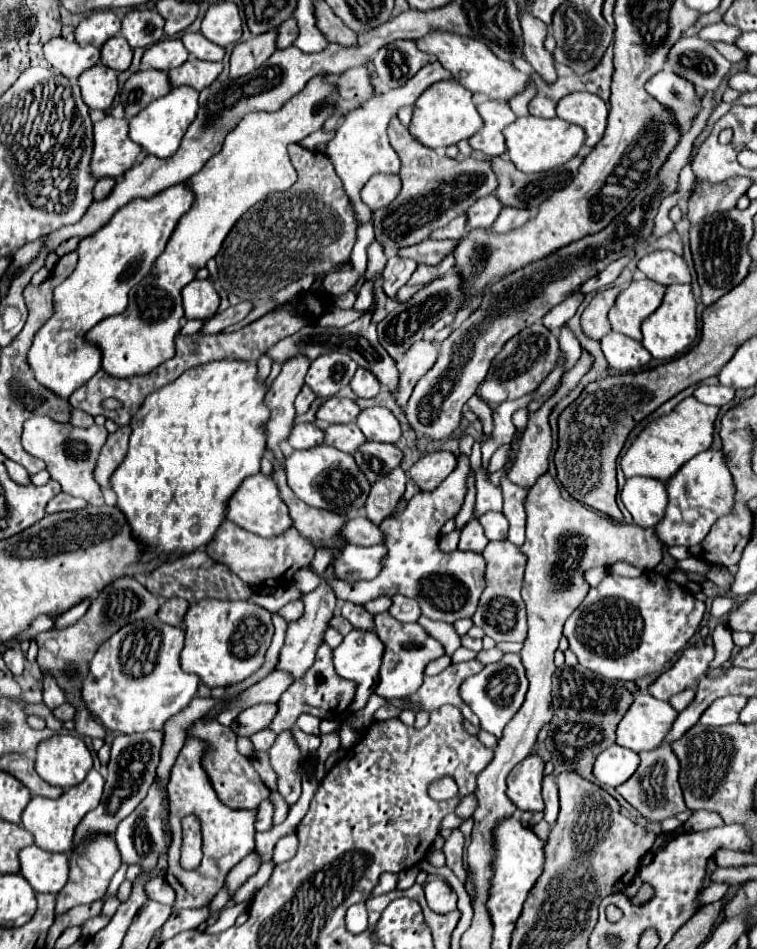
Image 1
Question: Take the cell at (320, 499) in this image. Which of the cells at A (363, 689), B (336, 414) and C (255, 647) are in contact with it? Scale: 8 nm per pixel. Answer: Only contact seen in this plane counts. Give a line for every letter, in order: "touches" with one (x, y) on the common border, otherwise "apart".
A: apart
B: apart
C: apart

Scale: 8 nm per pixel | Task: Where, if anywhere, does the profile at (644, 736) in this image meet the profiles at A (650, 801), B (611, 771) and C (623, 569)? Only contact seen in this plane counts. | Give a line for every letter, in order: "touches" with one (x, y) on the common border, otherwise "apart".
A: touches (652, 749)
B: touches (627, 748)
C: apart

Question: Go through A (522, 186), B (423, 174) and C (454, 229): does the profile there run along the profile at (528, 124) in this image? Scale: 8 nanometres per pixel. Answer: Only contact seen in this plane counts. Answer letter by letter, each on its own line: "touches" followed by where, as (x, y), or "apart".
A: touches (542, 171)
B: apart
C: apart

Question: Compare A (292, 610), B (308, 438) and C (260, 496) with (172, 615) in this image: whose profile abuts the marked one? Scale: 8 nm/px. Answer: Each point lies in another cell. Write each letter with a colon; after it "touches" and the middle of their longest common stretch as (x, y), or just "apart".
A: apart
B: apart
C: apart

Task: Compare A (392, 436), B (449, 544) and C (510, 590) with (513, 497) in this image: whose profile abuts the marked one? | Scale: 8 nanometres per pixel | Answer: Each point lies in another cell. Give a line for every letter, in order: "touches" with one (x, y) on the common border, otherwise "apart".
A: apart
B: apart
C: touches (512, 543)

